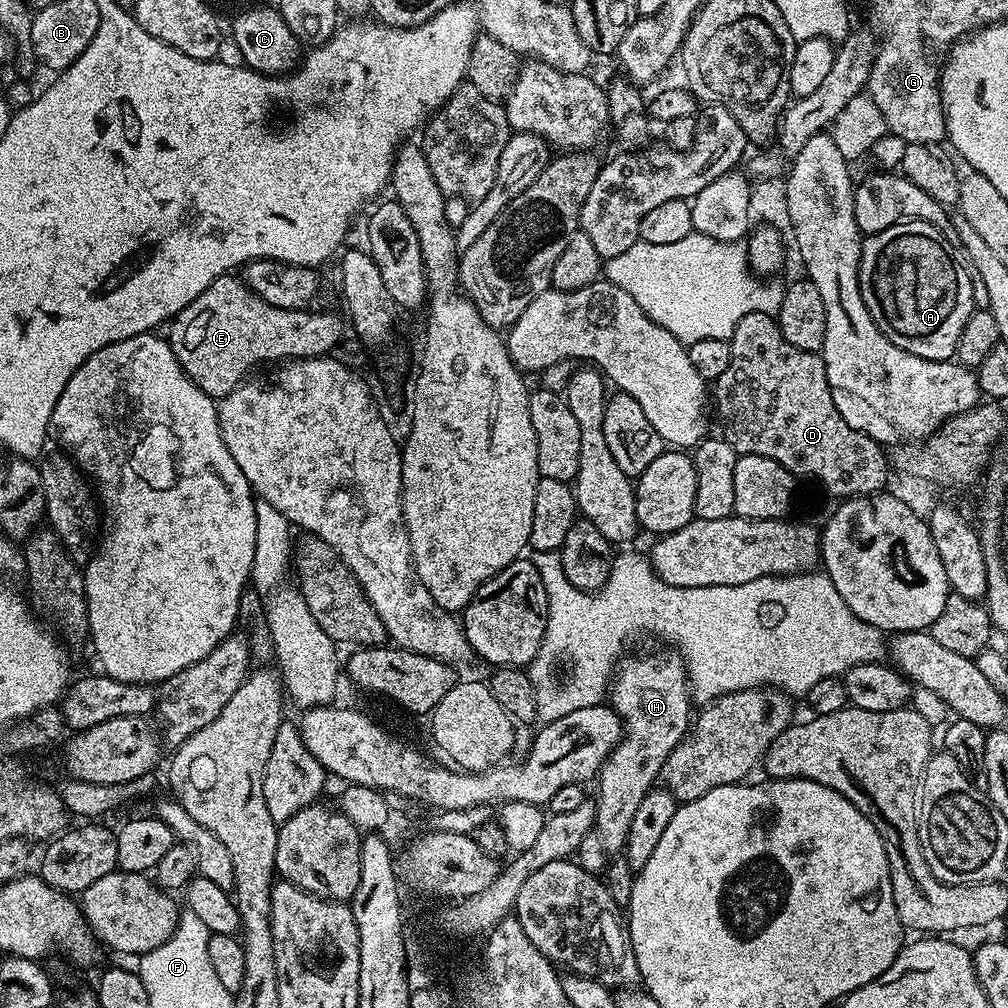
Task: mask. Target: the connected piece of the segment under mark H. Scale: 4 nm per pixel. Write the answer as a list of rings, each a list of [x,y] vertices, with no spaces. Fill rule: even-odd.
[[[664,650],[668,652],[644,652],[641,656],[625,655],[620,663],[616,666],[614,679],[610,685],[610,706],[619,714],[624,726],[624,735],[621,736],[618,746],[614,751],[604,759],[604,765],[600,767],[598,773],[598,781],[600,785],[596,788],[596,797],[594,803],[596,806],[596,826],[594,831],[598,834],[598,838],[602,838],[602,846],[609,854],[623,853],[626,842],[630,838],[630,826],[634,819],[634,813],[638,810],[638,805],[641,804],[642,798],[646,798],[646,794],[657,783],[662,766],[666,762],[666,758],[675,748],[680,745],[681,740],[688,735],[690,731],[690,717],[693,715],[694,701],[690,695],[690,685],[688,683],[688,668],[684,664],[684,658],[676,650]]]

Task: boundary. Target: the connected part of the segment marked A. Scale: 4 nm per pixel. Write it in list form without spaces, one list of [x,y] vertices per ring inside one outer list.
[[[901,220],[878,234],[867,237],[860,245],[860,293],[870,318],[894,346],[923,360],[952,360],[966,318],[976,308],[972,297],[973,273],[952,257],[949,241],[930,222]]]

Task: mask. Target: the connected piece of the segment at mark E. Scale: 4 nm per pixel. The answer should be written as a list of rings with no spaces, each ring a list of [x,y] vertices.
[[[229,274],[226,276],[220,276],[214,282],[210,282],[210,286],[206,286],[206,290],[202,290],[202,294],[198,294],[198,298],[194,298],[194,302],[190,302],[190,306],[186,306],[176,316],[173,316],[170,321],[170,327],[172,329],[166,332],[166,339],[168,344],[174,350],[174,354],[178,358],[178,362],[182,366],[182,370],[186,370],[186,374],[193,382],[202,389],[207,396],[213,398],[222,398],[226,394],[230,394],[236,389],[237,386],[244,383],[246,377],[249,375],[248,372],[251,368],[259,366],[263,360],[272,360],[268,362],[283,362],[285,360],[305,360],[308,356],[327,356],[333,351],[332,347],[339,342],[344,336],[344,326],[346,330],[346,324],[343,320],[339,320],[332,312],[312,312],[313,310],[301,310],[295,312],[294,310],[282,310],[278,306],[270,306],[260,297],[256,292],[253,292],[247,284],[244,283],[243,279],[239,275]]]

